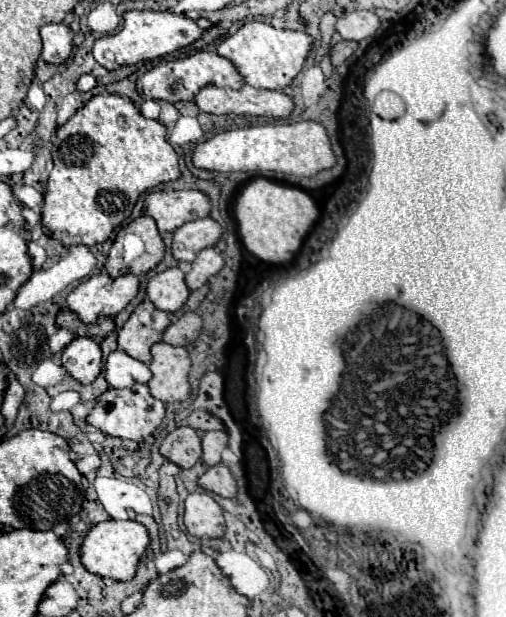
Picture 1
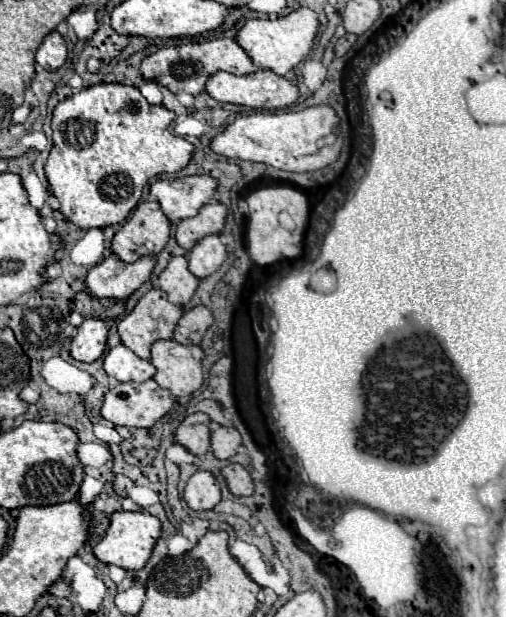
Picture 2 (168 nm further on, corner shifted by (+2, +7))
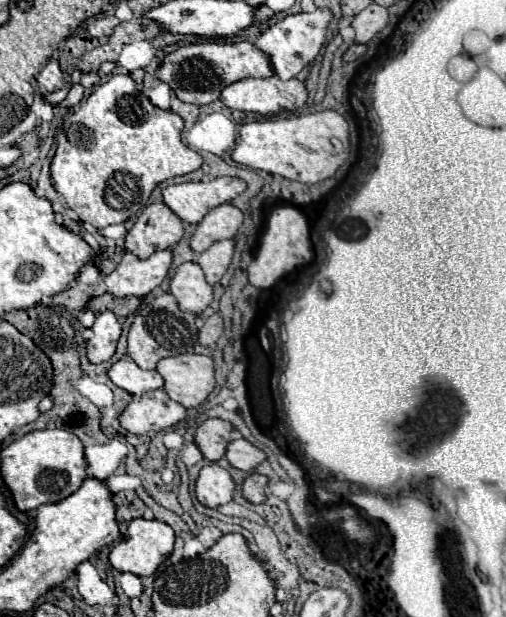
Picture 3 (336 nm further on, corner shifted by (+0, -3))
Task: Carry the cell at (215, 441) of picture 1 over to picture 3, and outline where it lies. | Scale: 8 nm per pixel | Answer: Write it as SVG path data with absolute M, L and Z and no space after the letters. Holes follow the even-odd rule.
M239 438L239 440L231 440L227 444L227 452L225 452L225 458L229 460L229 464L233 468L239 468L243 472L249 472L253 470L261 460L265 460L265 454L255 448L251 442Z

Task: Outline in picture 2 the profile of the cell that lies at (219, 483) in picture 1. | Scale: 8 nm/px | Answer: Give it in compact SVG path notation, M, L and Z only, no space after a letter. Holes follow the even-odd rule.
M227 464L223 468L223 476L227 480L227 486L229 490L235 494L235 496L251 496L253 490L255 490L255 484L253 484L253 478L251 474L247 472L247 468L243 468L241 464Z

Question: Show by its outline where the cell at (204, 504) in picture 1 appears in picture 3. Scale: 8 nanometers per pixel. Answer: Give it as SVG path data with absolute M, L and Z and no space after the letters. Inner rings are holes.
M205 464L195 482L195 496L207 508L219 508L221 504L231 502L233 496L233 480L227 470L217 464Z

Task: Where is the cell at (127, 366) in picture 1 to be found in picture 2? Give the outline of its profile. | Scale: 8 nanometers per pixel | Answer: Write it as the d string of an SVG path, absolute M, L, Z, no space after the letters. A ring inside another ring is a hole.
M119 344L103 358L105 372L119 382L145 382L155 376L155 366L149 360L139 358L127 346Z

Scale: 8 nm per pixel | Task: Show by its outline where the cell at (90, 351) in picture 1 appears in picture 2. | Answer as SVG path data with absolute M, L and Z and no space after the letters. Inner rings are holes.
M85 318L71 342L71 356L81 362L95 362L107 346L107 324L101 318Z

